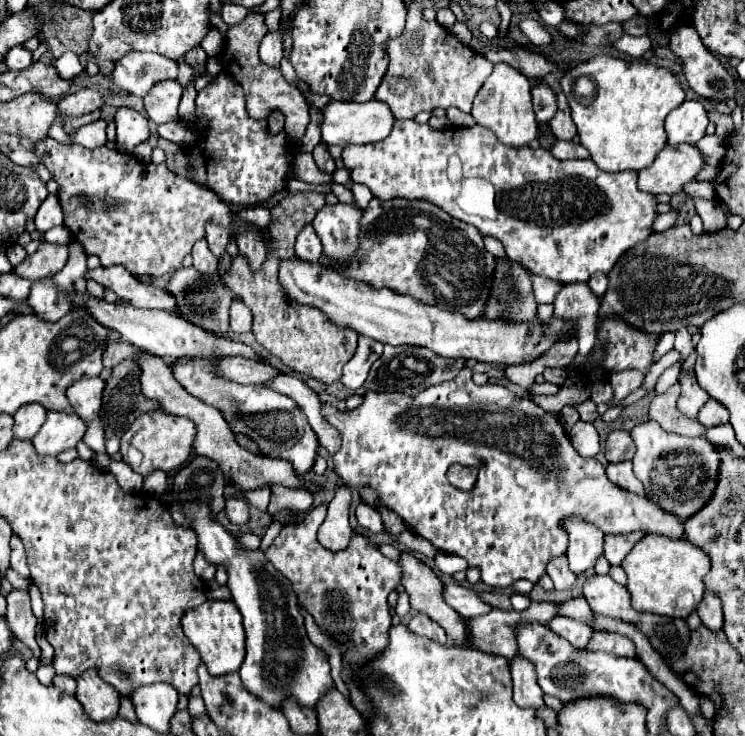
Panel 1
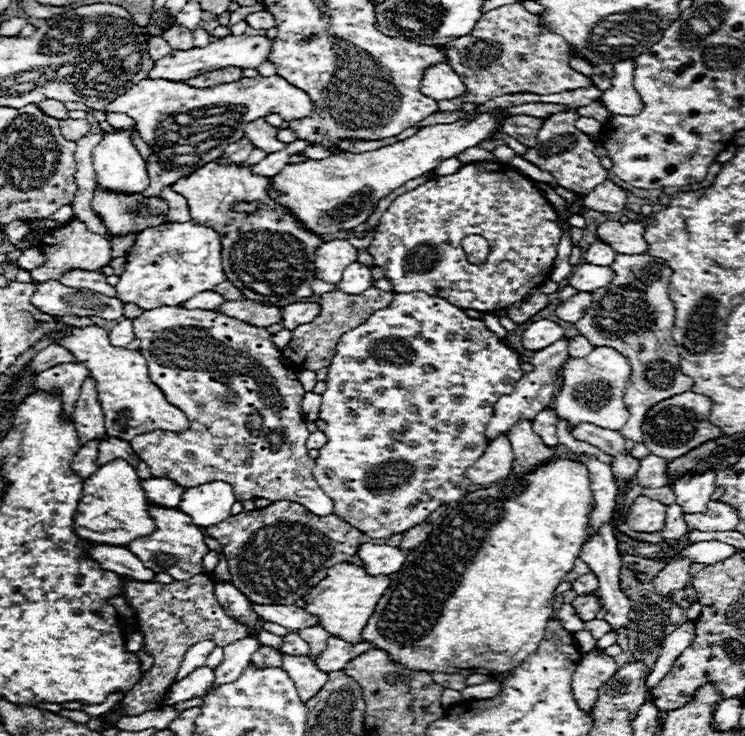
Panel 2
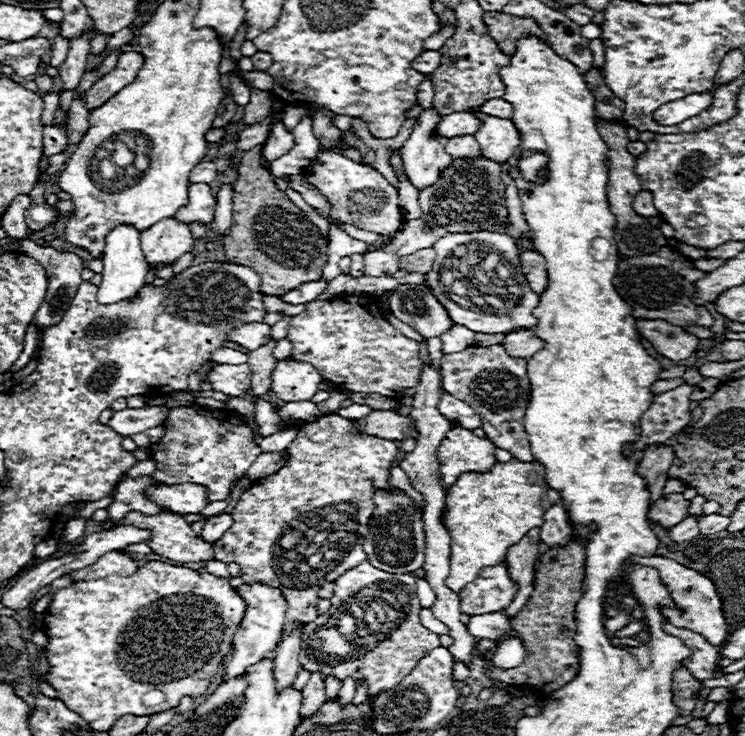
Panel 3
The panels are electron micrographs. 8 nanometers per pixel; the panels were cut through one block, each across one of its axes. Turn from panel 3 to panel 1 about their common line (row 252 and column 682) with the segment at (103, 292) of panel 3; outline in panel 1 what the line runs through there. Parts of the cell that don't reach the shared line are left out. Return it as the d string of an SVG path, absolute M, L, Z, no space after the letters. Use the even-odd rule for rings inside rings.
M686 100L666 118L668 144L696 144L706 134L708 122L710 120L706 116L706 108L696 100Z

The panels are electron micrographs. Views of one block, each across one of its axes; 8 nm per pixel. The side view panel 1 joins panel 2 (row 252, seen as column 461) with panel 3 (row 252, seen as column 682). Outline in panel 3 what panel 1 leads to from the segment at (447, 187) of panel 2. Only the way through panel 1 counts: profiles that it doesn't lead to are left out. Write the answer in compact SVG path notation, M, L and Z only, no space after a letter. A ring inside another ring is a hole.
M536 250L520 254L520 268L526 274L526 280L530 282L530 288L536 294L542 294L548 286L548 272L544 264L546 264L544 258Z

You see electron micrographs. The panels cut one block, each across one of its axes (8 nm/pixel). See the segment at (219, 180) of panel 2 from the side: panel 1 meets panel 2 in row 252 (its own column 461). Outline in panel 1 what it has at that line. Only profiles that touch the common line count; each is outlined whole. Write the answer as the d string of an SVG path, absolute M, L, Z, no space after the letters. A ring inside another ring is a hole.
M372 198L360 220L360 246L352 260L340 264L338 260L328 260L324 266L342 272L352 280L370 284L372 288L390 288L400 294L408 294L414 300L432 304L438 308L448 308L450 312L460 312L466 318L480 318L488 302L488 292L492 288L492 272L496 268L496 256L486 252L480 232L476 228L448 216L444 210L436 208L426 200L376 200Z

